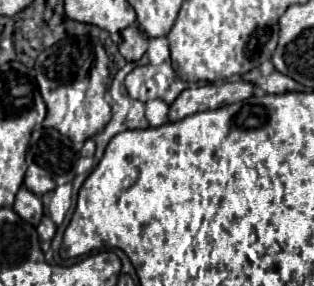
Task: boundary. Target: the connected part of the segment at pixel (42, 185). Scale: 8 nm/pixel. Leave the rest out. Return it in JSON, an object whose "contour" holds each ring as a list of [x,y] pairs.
{"contour":[[[54,128],[34,130],[30,146],[28,146],[28,156],[26,156],[28,170],[26,170],[26,176],[24,176],[24,186],[40,196],[40,194],[52,192],[60,184],[72,182],[74,176],[76,176],[76,172],[74,172],[76,158],[78,158],[78,154],[72,148],[72,142],[66,136],[62,136],[58,130],[54,130]]]}

